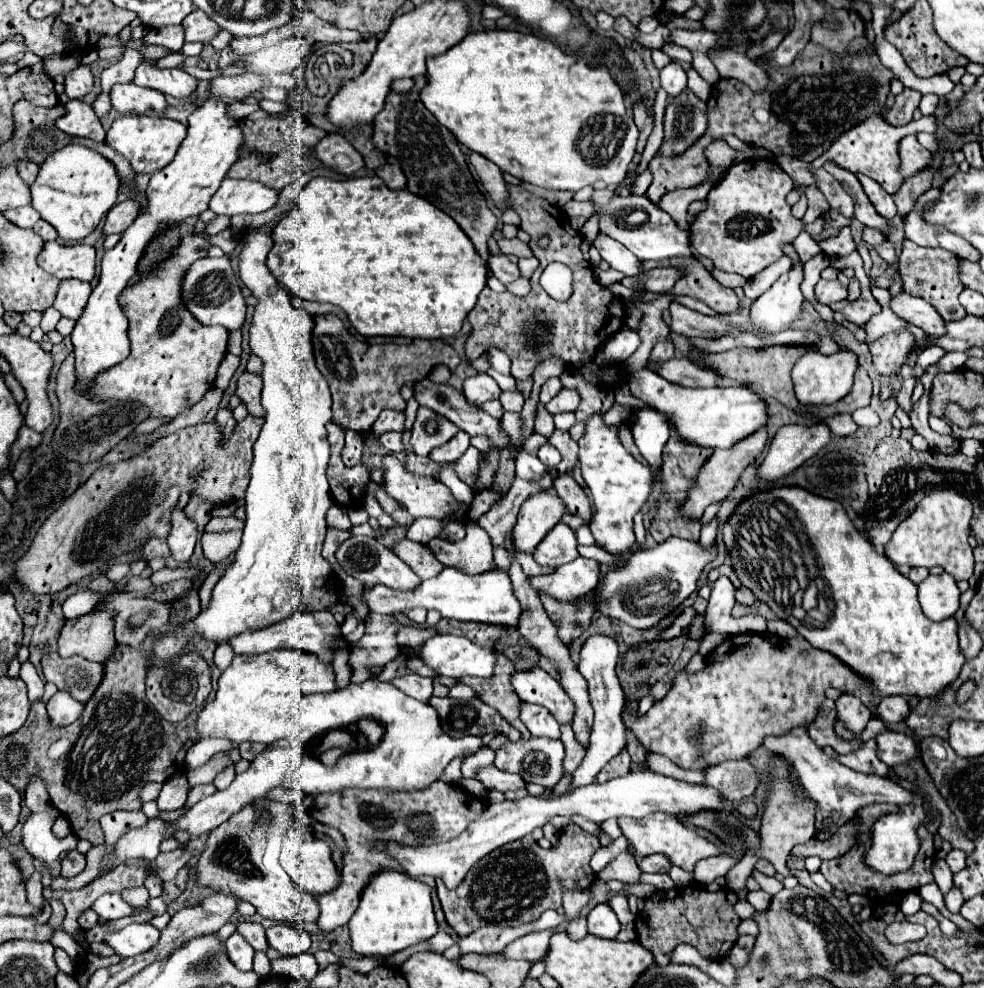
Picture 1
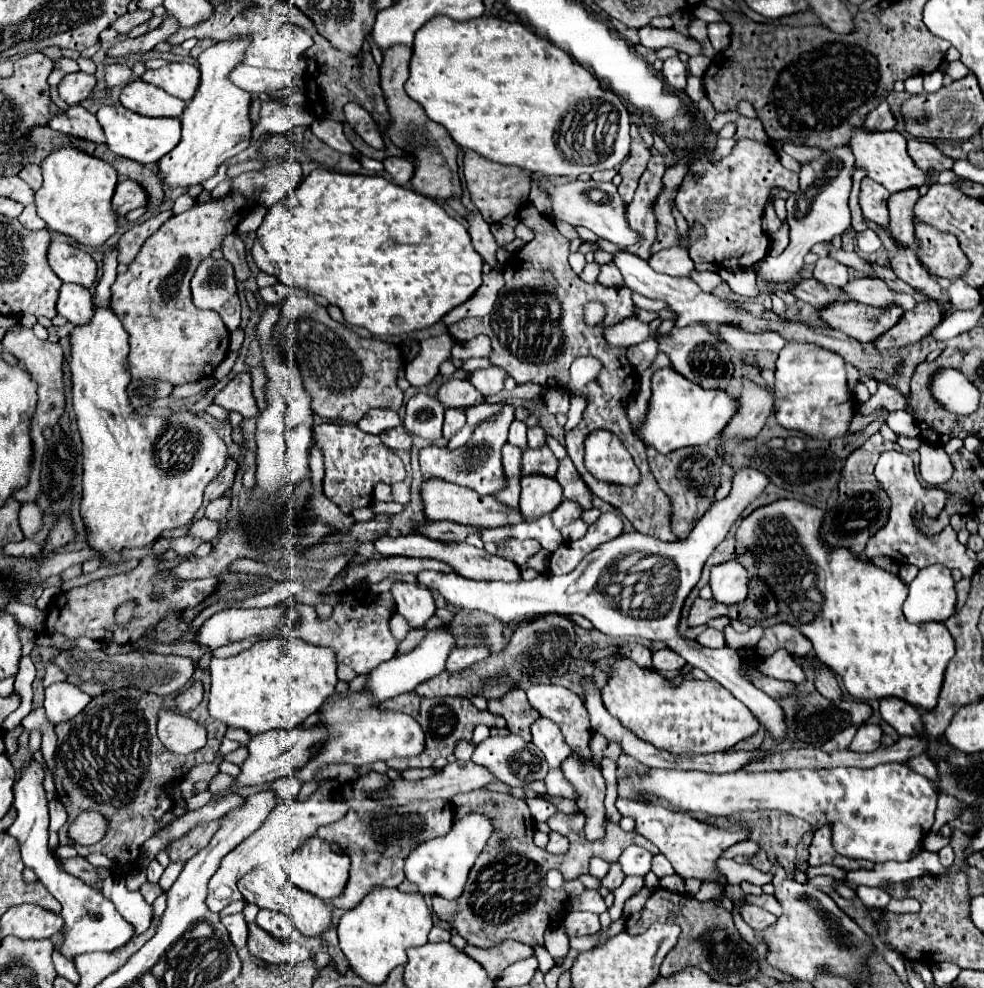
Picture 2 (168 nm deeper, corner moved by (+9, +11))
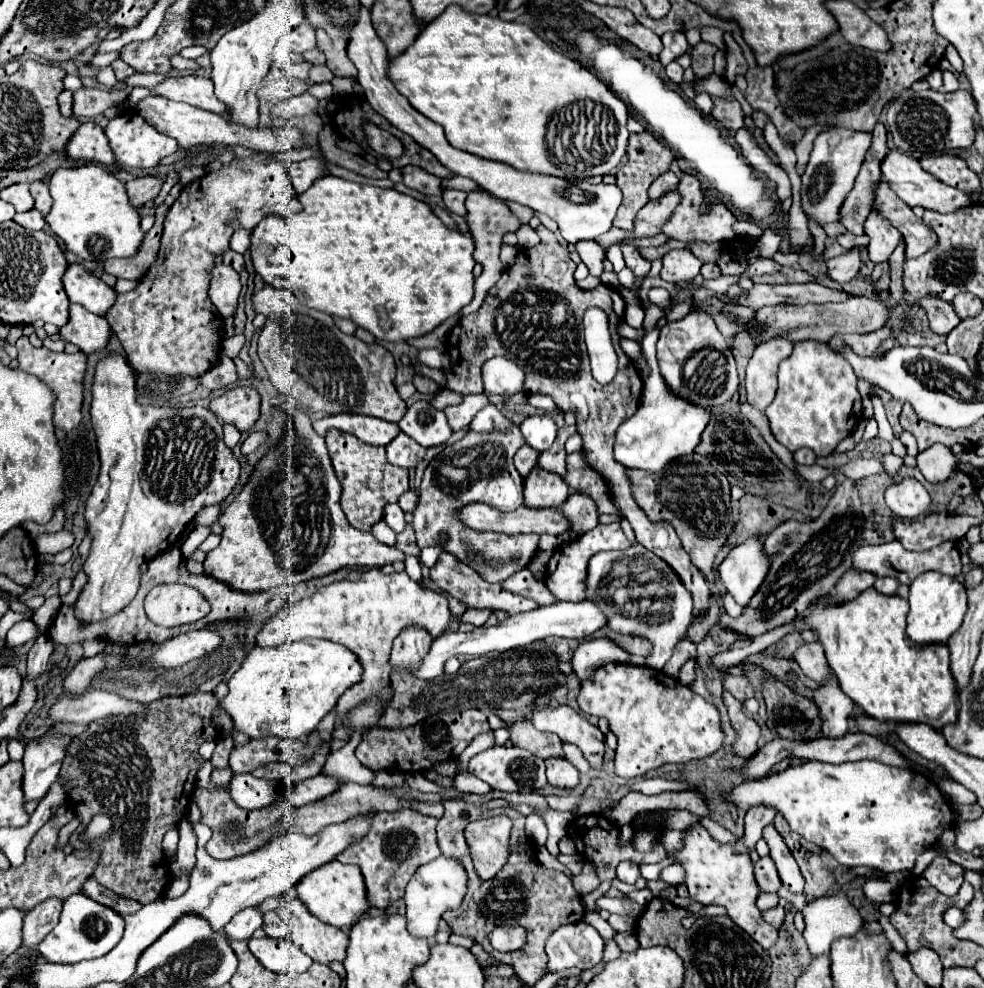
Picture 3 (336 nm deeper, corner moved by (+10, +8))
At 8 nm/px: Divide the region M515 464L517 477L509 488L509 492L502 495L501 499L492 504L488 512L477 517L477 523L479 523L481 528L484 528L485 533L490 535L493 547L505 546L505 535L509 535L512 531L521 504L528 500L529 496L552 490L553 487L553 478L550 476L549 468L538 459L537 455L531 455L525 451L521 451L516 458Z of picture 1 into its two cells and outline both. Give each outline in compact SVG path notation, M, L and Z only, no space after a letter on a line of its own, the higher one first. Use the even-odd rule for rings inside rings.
M525 451L519 453L515 464L516 476L526 481L540 481L545 473L549 473L549 468L538 459L537 455L531 455Z
M545 473L540 481L526 481L516 477L509 492L502 495L488 512L477 517L477 523L490 535L493 547L505 546L505 535L509 535L515 524L521 504L539 492L552 490L553 478Z

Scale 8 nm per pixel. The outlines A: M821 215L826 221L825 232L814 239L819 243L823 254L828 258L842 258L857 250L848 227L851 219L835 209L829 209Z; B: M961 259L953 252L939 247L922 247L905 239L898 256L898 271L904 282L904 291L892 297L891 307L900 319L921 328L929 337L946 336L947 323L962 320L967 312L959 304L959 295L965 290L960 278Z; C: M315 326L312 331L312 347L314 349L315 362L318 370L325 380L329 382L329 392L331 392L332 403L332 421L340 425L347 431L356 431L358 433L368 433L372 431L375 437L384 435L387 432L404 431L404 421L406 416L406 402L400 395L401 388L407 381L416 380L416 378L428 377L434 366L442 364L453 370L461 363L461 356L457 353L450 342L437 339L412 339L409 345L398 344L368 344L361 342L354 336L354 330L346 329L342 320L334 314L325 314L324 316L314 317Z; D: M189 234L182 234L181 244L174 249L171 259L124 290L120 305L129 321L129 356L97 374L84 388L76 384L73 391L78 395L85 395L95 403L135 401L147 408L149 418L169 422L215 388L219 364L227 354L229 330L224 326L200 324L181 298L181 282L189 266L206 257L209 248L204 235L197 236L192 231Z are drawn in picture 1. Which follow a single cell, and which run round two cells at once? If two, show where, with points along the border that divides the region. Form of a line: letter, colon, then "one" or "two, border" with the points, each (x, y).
A: two, border (847, 226), (842, 226), (834, 234), (824, 236), (817, 241)
B: two, border (904, 291), (906, 290), (923, 297), (947, 322)
C: two, border (403, 411), (386, 407), (371, 425), (371, 430)
D: one

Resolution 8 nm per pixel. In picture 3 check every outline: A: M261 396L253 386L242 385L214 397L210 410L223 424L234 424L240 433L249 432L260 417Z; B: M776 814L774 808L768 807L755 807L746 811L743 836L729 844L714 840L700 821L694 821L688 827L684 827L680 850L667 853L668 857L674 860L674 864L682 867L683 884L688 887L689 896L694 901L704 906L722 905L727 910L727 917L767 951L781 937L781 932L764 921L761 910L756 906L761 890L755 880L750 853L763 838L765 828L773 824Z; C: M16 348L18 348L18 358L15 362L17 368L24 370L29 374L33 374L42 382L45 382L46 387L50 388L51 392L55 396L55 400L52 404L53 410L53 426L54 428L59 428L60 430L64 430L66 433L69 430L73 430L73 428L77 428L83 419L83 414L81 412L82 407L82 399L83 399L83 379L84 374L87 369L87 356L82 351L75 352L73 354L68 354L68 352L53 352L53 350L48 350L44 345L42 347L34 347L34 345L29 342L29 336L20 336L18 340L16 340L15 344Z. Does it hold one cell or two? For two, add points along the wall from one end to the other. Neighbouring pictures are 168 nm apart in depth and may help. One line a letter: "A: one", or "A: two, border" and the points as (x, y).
A: one
B: one
C: one

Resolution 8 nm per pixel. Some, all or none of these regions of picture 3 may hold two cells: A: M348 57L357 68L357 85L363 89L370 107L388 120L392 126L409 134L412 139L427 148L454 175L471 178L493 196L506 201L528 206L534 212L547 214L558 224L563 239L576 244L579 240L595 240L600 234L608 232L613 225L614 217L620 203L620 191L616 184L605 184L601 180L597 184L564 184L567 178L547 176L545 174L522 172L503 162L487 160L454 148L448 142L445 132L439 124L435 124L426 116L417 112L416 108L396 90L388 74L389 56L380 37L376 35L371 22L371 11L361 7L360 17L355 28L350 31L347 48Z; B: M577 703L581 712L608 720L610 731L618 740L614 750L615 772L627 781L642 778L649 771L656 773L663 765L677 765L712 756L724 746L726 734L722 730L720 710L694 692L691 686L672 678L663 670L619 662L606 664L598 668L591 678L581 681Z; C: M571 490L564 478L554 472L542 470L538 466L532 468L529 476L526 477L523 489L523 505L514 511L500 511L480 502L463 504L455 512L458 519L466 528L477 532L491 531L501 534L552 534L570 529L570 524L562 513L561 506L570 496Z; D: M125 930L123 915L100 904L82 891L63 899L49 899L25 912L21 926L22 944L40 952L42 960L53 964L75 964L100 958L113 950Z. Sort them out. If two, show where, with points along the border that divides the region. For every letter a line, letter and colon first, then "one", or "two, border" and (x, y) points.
A: one
B: one
C: two, border (522, 505), (531, 508), (560, 508)
D: two, border (62, 899), (58, 921), (39, 942), (37, 949)

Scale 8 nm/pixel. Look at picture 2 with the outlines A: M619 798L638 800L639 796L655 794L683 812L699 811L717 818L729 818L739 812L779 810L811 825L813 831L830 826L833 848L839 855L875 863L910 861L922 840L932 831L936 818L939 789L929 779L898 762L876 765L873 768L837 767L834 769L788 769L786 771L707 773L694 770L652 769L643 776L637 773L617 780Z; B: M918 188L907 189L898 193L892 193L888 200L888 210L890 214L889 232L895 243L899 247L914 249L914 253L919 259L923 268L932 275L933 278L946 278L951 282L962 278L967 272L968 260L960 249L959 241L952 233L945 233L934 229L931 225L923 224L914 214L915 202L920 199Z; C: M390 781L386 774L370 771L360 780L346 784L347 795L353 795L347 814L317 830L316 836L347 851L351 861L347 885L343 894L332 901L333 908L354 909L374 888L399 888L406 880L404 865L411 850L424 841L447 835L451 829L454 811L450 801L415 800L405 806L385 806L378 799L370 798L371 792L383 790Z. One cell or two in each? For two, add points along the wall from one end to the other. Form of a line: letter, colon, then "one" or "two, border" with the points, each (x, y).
A: one
B: two, border (914, 214), (911, 217), (915, 240), (914, 248)
C: one

